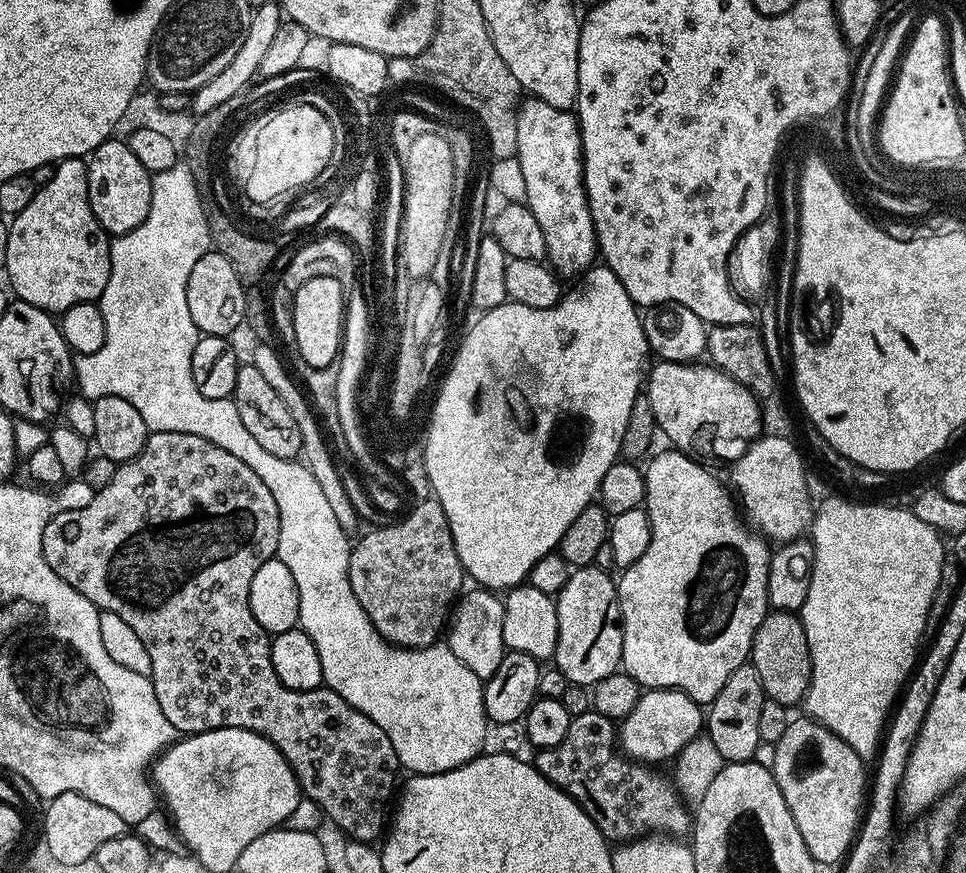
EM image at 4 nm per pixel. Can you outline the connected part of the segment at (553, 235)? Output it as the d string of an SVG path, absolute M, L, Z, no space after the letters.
M528 98L521 103L516 114L518 126L518 146L515 158L521 163L526 180L526 203L538 218L542 234L546 234L546 260L553 272L561 277L579 277L592 267L598 256L596 231L588 205L588 195L584 189L584 151L580 141L580 121L571 111L555 108L546 102Z

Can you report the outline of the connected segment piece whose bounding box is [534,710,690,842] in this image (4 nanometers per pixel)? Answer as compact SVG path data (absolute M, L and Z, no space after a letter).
M595 710L576 712L558 746L535 753L536 769L558 786L598 826L609 842L631 842L653 834L679 837L690 828L690 808L671 775L663 776L656 766L633 762L618 747L618 728L613 720Z

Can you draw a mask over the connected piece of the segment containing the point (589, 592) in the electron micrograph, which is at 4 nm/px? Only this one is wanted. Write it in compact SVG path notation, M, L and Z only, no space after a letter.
M595 566L577 568L569 575L566 586L554 597L558 614L558 638L554 664L568 679L569 685L591 686L618 671L622 664L624 626L620 623L620 589L611 571Z

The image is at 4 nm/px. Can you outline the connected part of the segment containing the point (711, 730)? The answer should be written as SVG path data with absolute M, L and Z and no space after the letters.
M752 663L738 666L730 678L726 678L726 686L718 690L706 708L706 735L713 740L714 746L725 762L737 764L743 760L751 760L761 742L758 734L758 717L765 702L764 687L758 678L758 670Z

